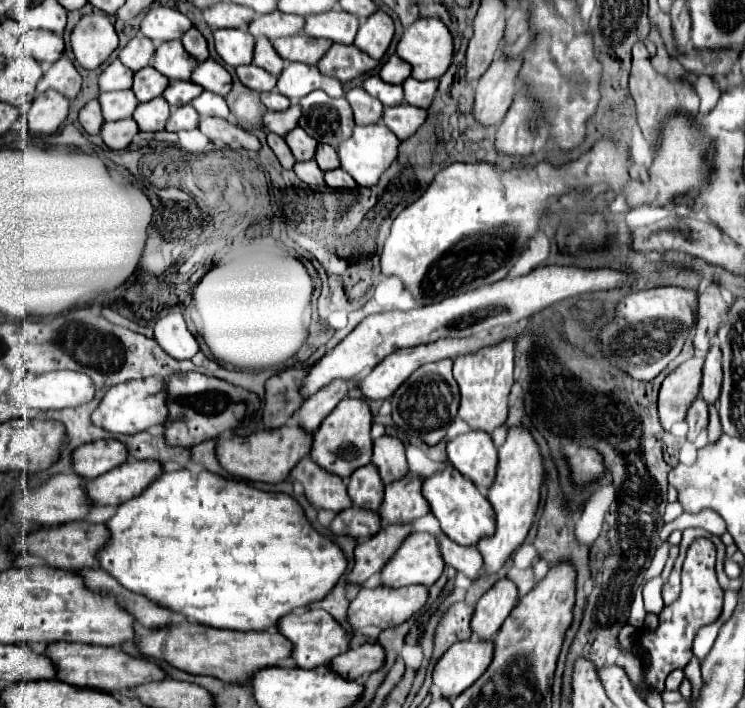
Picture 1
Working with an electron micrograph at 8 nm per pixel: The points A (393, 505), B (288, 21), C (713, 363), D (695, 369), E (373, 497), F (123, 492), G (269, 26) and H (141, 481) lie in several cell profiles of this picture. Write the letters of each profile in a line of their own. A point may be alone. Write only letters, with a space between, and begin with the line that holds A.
A
B G
C
D
E
F H

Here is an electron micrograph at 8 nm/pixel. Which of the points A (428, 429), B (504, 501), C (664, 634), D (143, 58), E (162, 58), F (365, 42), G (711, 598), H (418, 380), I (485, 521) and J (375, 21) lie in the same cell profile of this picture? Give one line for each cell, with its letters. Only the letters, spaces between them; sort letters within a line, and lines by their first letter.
A H
B
C G
D
E
F J
I

